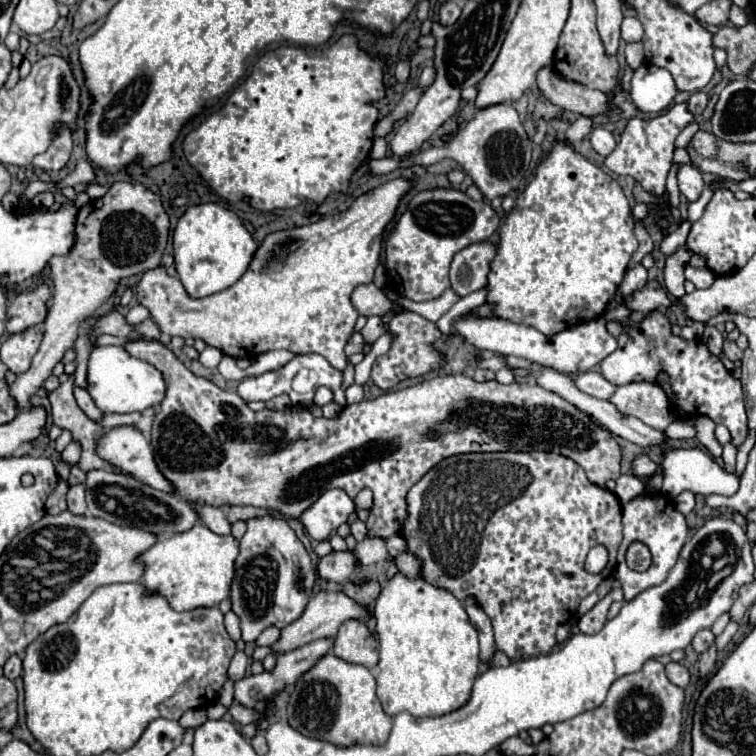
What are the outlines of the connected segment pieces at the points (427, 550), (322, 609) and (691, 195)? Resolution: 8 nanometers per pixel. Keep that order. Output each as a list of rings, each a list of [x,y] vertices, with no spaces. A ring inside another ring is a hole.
[[[490,452],[490,454],[450,456],[450,458],[442,460],[438,466],[434,466],[428,474],[422,476],[422,480],[418,480],[410,488],[406,502],[408,502],[408,518],[402,524],[402,536],[408,542],[408,550],[422,558],[424,580],[428,580],[430,584],[434,584],[438,588],[450,590],[458,600],[464,600],[468,596],[476,598],[478,604],[482,606],[482,610],[492,620],[496,648],[502,650],[510,660],[522,660],[522,658],[552,652],[552,648],[556,646],[556,628],[560,624],[568,622],[570,618],[574,618],[582,598],[586,598],[590,592],[594,592],[596,586],[612,574],[612,570],[616,566],[616,552],[618,552],[618,546],[622,542],[622,522],[620,522],[622,506],[620,506],[620,500],[616,498],[616,494],[606,490],[606,488],[592,484],[586,478],[584,470],[574,460],[570,460],[562,454],[552,454],[552,452]],[[596,544],[602,544],[608,548],[610,562],[600,574],[588,574],[584,570],[584,560],[586,560],[586,554],[590,552],[590,548]]]
[[[322,590],[318,592],[316,596],[310,598],[304,614],[294,620],[292,624],[288,624],[286,628],[282,628],[282,636],[276,644],[272,644],[274,650],[280,650],[280,652],[288,652],[288,650],[294,650],[294,648],[300,648],[308,642],[314,642],[314,640],[320,640],[320,638],[328,638],[328,636],[334,636],[338,632],[338,626],[348,620],[348,618],[358,618],[358,620],[366,620],[366,612],[368,608],[356,604],[352,598],[348,598],[344,592],[328,592],[328,590]]]
[[[682,166],[678,170],[678,188],[680,192],[690,200],[690,202],[696,202],[704,190],[704,180],[702,180],[702,174],[698,168],[694,166]]]

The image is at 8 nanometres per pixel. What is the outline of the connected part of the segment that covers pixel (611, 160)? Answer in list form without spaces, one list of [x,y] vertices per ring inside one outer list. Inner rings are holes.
[[[680,102],[670,106],[660,116],[642,120],[642,118],[630,118],[626,124],[626,130],[622,134],[620,144],[612,154],[604,158],[604,166],[614,174],[632,176],[636,182],[642,184],[644,190],[660,196],[666,190],[666,176],[672,166],[672,154],[674,154],[674,140],[678,134],[694,120],[694,114],[688,110],[688,102]]]

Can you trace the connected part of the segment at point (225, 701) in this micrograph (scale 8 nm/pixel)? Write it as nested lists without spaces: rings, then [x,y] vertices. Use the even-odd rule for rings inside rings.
[[[228,679],[218,693],[218,702],[224,705],[226,708],[229,708],[233,700],[234,700],[234,682]]]

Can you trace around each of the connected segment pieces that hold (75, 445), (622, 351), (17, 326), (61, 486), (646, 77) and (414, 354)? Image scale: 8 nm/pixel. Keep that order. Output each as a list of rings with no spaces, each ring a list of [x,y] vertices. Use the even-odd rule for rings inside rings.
[[[72,440],[72,442],[64,448],[64,452],[62,452],[62,460],[68,462],[68,464],[76,464],[76,462],[80,460],[80,454],[82,454],[80,442],[78,442],[78,440]]]
[[[622,302],[622,306],[614,306],[606,320],[618,322],[624,326],[624,332],[618,336],[618,350],[602,360],[602,376],[614,386],[622,386],[626,382],[656,382],[658,374],[664,372],[670,380],[672,388],[672,404],[684,412],[686,416],[708,416],[716,424],[724,424],[734,440],[734,446],[740,446],[748,434],[746,428],[746,410],[744,410],[744,394],[740,380],[734,380],[732,374],[722,366],[720,358],[714,356],[708,346],[696,340],[684,340],[672,334],[672,326],[666,314],[660,310],[652,310],[642,322],[630,320],[630,308]]]
[[[40,284],[38,288],[30,290],[30,292],[18,294],[8,304],[6,330],[10,334],[14,334],[14,332],[22,332],[26,328],[42,324],[48,314],[48,300],[50,298],[52,298],[52,290],[48,284]]]
[[[60,480],[58,486],[56,486],[56,490],[48,496],[46,510],[50,514],[62,514],[66,510],[66,492],[68,492],[68,488],[70,488],[70,484],[64,482],[64,480]]]
[[[642,64],[634,72],[630,96],[642,114],[656,114],[666,110],[674,102],[676,94],[678,90],[668,70],[654,64]]]
[[[402,312],[396,314],[390,322],[390,332],[392,332],[392,346],[384,356],[378,356],[374,366],[372,366],[372,382],[382,388],[382,390],[390,390],[396,384],[400,384],[406,378],[416,378],[416,376],[424,376],[432,370],[438,370],[446,364],[444,354],[440,354],[434,348],[434,342],[442,336],[442,332],[438,330],[438,326],[414,312]]]

